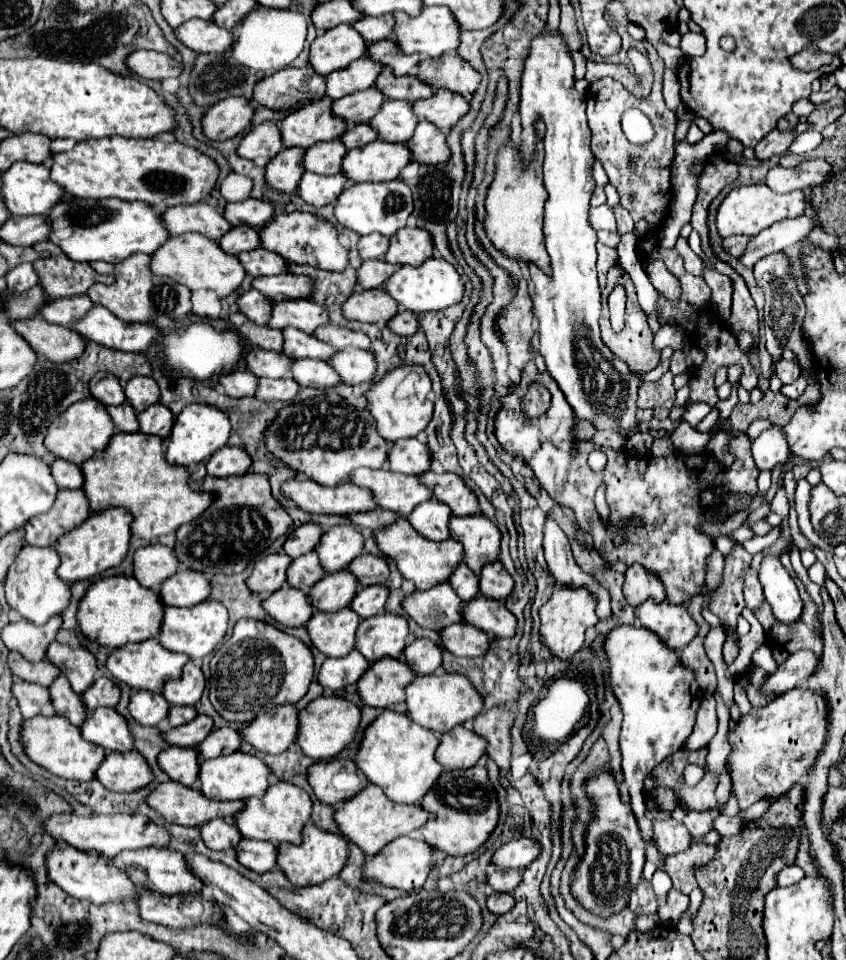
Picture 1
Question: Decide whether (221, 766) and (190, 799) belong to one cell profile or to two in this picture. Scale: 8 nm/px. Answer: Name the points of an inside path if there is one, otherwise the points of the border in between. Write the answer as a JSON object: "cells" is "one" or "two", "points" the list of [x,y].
{"cells":"two","points":[[198,787],[201,791],[201,796],[206,797],[206,799],[209,799],[210,801],[243,800]]}

